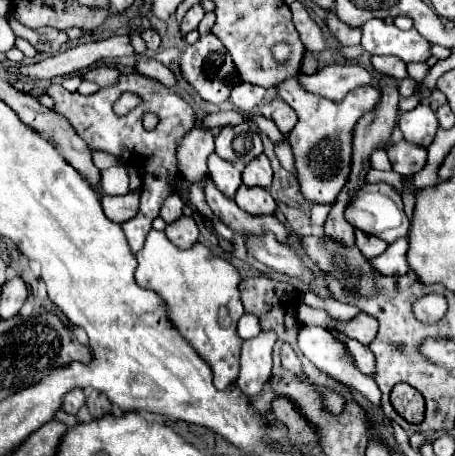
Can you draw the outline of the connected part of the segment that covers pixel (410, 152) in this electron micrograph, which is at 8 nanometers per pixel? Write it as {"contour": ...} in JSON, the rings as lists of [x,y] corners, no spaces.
{"contour":[[[400,141],[398,145],[388,147],[386,153],[392,161],[394,171],[404,177],[418,173],[426,165],[426,157],[428,157],[426,147],[420,147],[420,145],[408,143],[408,141]]]}

